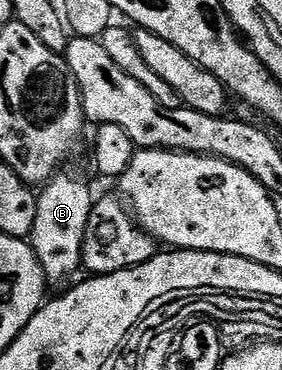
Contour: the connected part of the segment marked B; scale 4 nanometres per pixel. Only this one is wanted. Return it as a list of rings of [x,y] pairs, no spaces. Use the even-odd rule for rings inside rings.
[[[56,173],[42,184],[35,200],[37,217],[29,236],[31,248],[48,280],[67,279],[80,270],[83,256],[85,225],[93,206],[93,194],[75,175]]]

